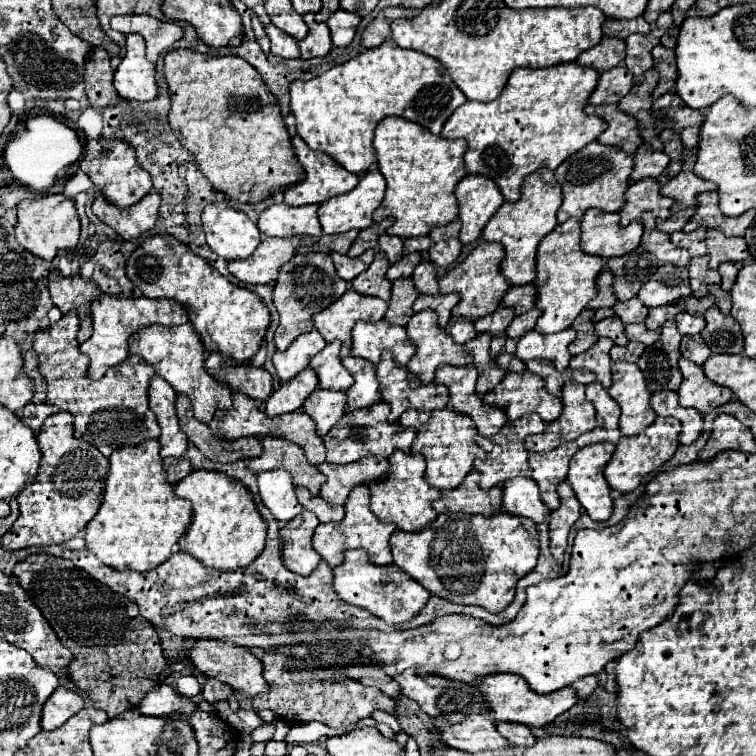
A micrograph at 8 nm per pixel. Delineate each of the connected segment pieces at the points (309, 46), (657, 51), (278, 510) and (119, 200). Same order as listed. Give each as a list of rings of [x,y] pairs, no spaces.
[[[305,14],[305,24],[309,26],[309,34],[305,40],[299,42],[299,50],[301,50],[301,58],[309,60],[309,58],[323,58],[325,54],[329,54],[331,50],[331,36],[329,36],[329,28],[327,24],[317,24],[313,20],[313,14]]]
[[[657,44],[651,50],[651,54],[653,54],[655,70],[659,70],[659,76],[661,76],[661,80],[657,82],[657,88],[653,92],[653,96],[657,98],[657,96],[661,96],[661,94],[665,94],[665,92],[669,92],[673,88],[673,80],[677,78],[677,68],[673,68],[673,60],[675,60],[673,50]]]
[[[271,470],[257,474],[259,496],[273,518],[281,524],[289,522],[297,514],[303,512],[303,506],[295,498],[295,486],[291,482],[289,472],[285,470]]]
[[[97,138],[85,146],[85,152],[79,160],[79,168],[91,178],[97,190],[117,208],[131,208],[151,190],[151,176],[137,164],[133,150],[119,140]]]

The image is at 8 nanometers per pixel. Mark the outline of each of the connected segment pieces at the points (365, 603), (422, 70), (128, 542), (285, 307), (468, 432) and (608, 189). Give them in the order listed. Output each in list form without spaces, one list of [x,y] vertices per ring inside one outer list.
[[[347,550],[343,564],[333,568],[333,590],[347,604],[365,608],[371,614],[383,618],[387,624],[401,624],[411,620],[431,596],[419,582],[411,580],[411,576],[401,572],[401,568],[397,568],[395,564],[375,566],[361,550]]]
[[[387,38],[379,48],[369,48],[357,54],[355,58],[347,60],[345,64],[333,66],[331,70],[309,82],[295,80],[289,86],[289,90],[289,106],[295,116],[297,134],[309,144],[309,148],[329,154],[333,160],[337,160],[343,168],[347,168],[353,174],[365,174],[375,164],[375,150],[371,146],[373,130],[385,116],[401,116],[425,126],[433,134],[439,134],[445,120],[467,100],[463,92],[459,92],[459,88],[453,84],[447,70],[435,58],[417,50],[403,50],[391,38]]]
[[[159,440],[113,452],[109,462],[103,504],[85,528],[87,548],[113,570],[147,572],[171,556],[173,544],[189,526],[191,504],[173,494],[159,456]]]
[[[323,252],[295,254],[289,262],[285,262],[279,270],[279,276],[273,288],[273,304],[279,312],[279,326],[275,330],[275,348],[287,350],[297,336],[313,330],[311,316],[315,312],[325,310],[335,300],[339,300],[347,292],[347,288],[349,288],[349,282],[337,276],[329,254],[323,254]]]
[[[449,408],[437,410],[437,412],[417,412],[409,410],[399,418],[401,428],[413,428],[417,430],[417,438],[411,444],[413,454],[423,454],[427,462],[425,470],[425,482],[439,490],[453,490],[457,488],[465,476],[471,472],[475,458],[485,458],[485,452],[477,446],[475,436],[477,430],[473,428],[473,420],[469,416],[461,416]]]
[[[591,142],[579,152],[575,152],[555,170],[555,180],[563,190],[563,204],[557,212],[557,222],[565,222],[569,218],[581,220],[589,208],[599,208],[603,212],[619,212],[623,208],[623,192],[629,186],[631,170],[633,158],[621,148]]]

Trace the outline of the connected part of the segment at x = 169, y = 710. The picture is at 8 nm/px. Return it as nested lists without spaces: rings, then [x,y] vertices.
[[[161,684],[153,692],[147,692],[143,702],[139,704],[139,712],[147,716],[171,716],[171,714],[181,714],[181,716],[193,716],[197,710],[197,704],[191,702],[189,698],[181,696],[175,688],[169,684]]]

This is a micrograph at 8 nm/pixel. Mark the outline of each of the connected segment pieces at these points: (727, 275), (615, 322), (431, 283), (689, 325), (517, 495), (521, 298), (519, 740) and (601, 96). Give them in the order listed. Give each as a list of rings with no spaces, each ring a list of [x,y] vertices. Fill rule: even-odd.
[[[723,262],[723,264],[719,264],[717,270],[719,270],[719,274],[721,274],[721,288],[723,288],[725,292],[731,290],[731,286],[733,286],[733,282],[735,282],[735,278],[737,278],[739,268],[741,268],[739,262]]]
[[[613,316],[613,318],[603,318],[595,324],[595,334],[597,336],[607,336],[611,338],[615,344],[619,346],[625,346],[627,344],[627,338],[625,338],[625,332],[623,332],[623,322]]]
[[[421,262],[417,264],[417,268],[411,274],[411,280],[415,284],[415,290],[419,294],[429,294],[429,296],[437,296],[439,294],[439,286],[437,286],[437,270],[431,262]]]
[[[679,312],[679,314],[675,316],[675,322],[677,322],[677,330],[679,330],[683,336],[699,334],[699,332],[705,328],[705,318],[691,316],[691,314],[687,314],[687,312]]]
[[[521,476],[503,484],[503,506],[511,514],[531,518],[535,524],[541,524],[545,516],[551,514],[551,510],[545,508],[545,502],[541,500],[537,482]]]
[[[525,284],[525,286],[511,286],[501,306],[513,308],[513,312],[519,316],[523,312],[529,312],[529,308],[533,308],[533,302],[535,302],[535,288],[533,284]]]
[[[499,722],[497,730],[501,736],[505,736],[513,746],[521,746],[521,748],[529,748],[537,742],[535,734],[531,732],[529,726],[525,724],[513,724],[513,722]]]
[[[615,66],[601,74],[597,88],[589,96],[589,104],[617,104],[633,86],[633,74],[625,66]]]

